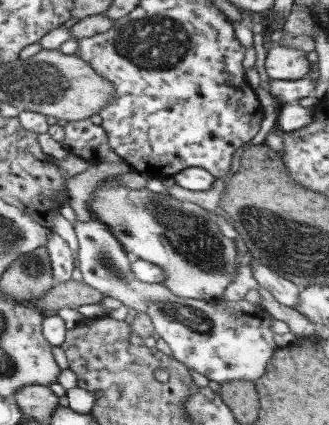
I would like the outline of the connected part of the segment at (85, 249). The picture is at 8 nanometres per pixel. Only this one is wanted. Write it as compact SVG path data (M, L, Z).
M75 217L74 226L80 241L80 250L77 255L80 279L103 292L107 297L118 300L126 308L131 307L136 313L147 313L153 319L156 333L168 344L176 360L217 383L231 382L231 380L256 382L266 374L278 347L275 344L275 332L273 332L273 322L276 318L262 302L251 304L249 300L238 302L221 300L218 303L209 303L198 299L180 298L172 294L162 283L140 282L136 280L137 276L132 272L133 258L123 249L121 242L110 232L107 224L94 218L89 222L79 222Z

